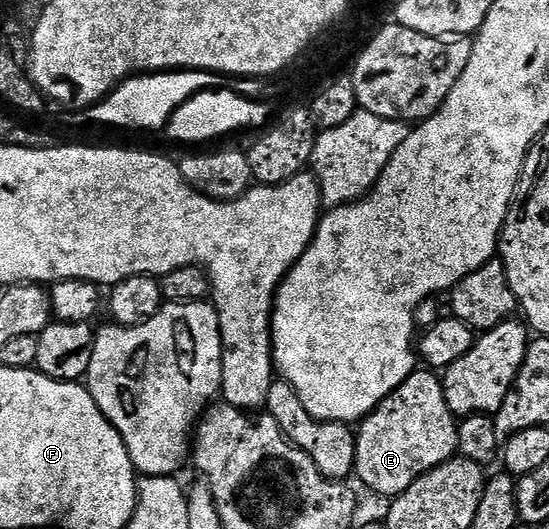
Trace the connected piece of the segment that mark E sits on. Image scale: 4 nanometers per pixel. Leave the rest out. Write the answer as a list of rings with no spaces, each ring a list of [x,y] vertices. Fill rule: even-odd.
[[[419,368],[358,423],[354,473],[373,493],[394,500],[421,475],[456,457],[458,448],[457,418],[445,404],[440,375]]]

